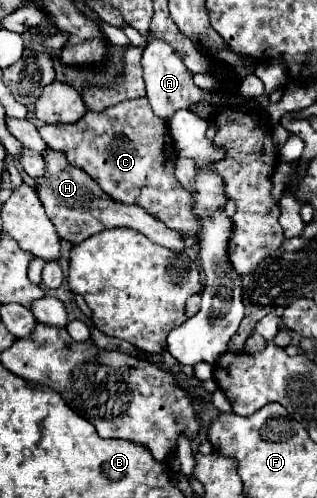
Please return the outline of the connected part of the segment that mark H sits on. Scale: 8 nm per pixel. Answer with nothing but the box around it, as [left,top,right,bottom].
[34,149,184,251]

